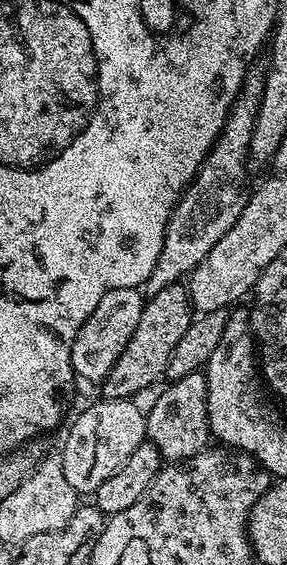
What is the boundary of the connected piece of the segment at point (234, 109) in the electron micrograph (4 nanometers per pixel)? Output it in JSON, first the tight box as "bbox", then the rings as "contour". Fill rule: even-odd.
{"bbox":[143,67,265,297],"contour":[[[250,67],[245,80],[237,91],[235,102],[227,114],[227,122],[213,143],[213,149],[194,174],[193,181],[185,187],[185,193],[177,199],[171,218],[167,222],[167,230],[163,238],[163,248],[155,268],[145,280],[143,292],[146,297],[155,295],[167,286],[184,281],[190,272],[196,270],[199,262],[207,258],[211,246],[235,226],[241,209],[247,199],[245,188],[245,160],[250,159],[249,143],[255,126],[255,118],[259,114],[261,95],[265,85],[265,72]]]}

